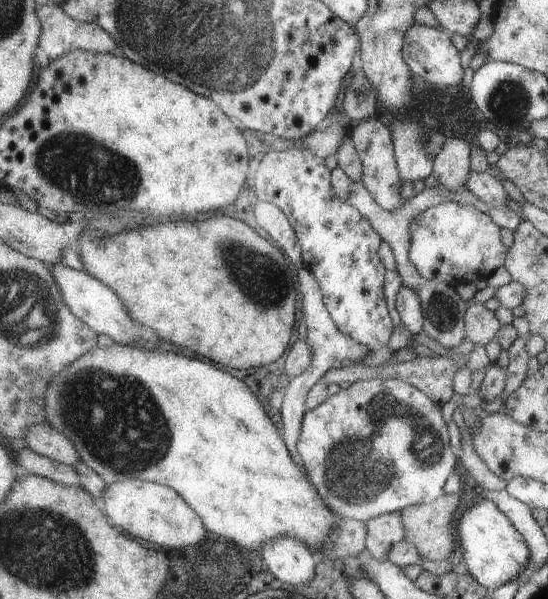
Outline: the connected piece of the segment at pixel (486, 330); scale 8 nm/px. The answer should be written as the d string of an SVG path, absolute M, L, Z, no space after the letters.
M479 302L467 303L463 325L465 339L474 346L485 346L489 341L494 340L501 327L494 313Z

